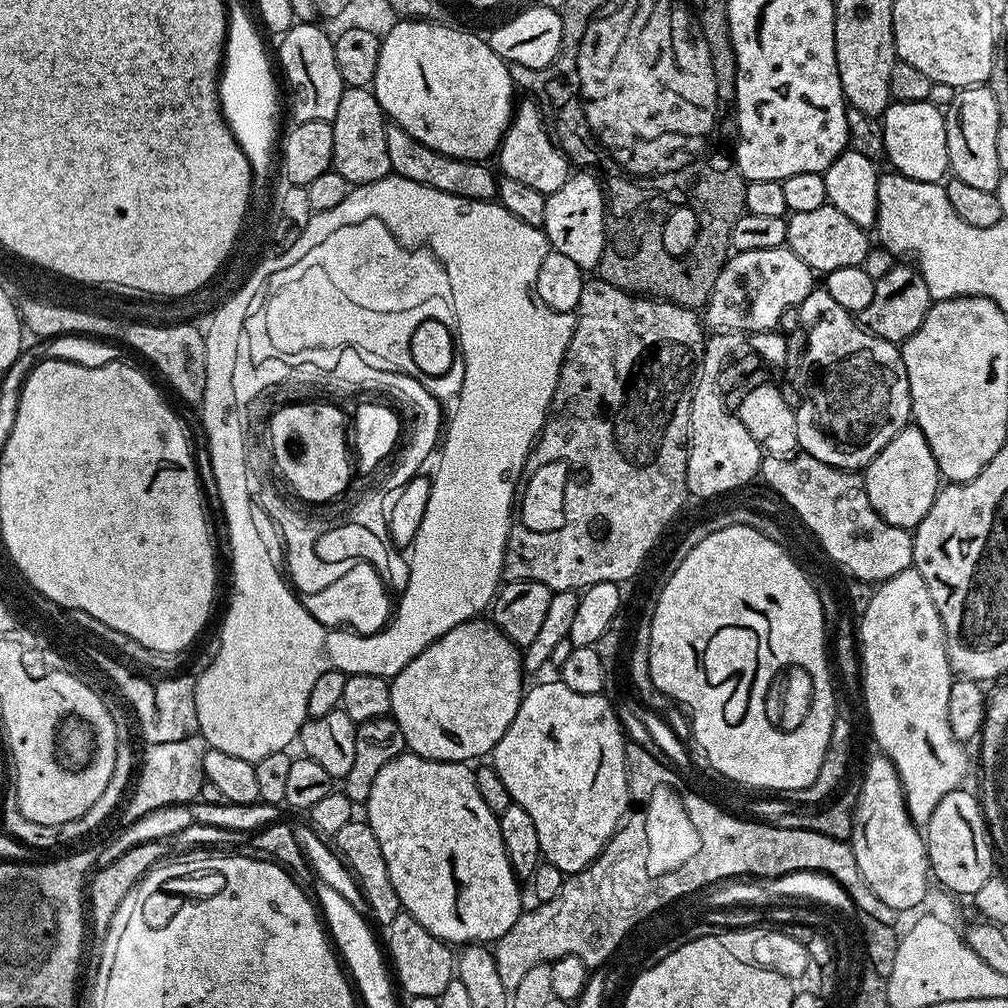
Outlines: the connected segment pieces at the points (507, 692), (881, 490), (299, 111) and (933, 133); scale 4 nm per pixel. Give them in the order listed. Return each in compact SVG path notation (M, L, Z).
M491 619L467 620L439 636L397 676L391 677L390 715L402 730L407 751L427 760L472 762L475 756L487 757L502 734L506 734L510 722L514 722L514 714L518 714L520 700L526 691L524 679L521 649L512 644Z
M906 426L871 460L863 469L866 494L870 498L870 506L886 522L899 528L914 530L926 518L937 492L942 487L942 477L934 462L934 454L930 454L930 446L915 426Z
M296 22L292 25L288 32L285 32L279 37L280 42L280 64L278 60L278 68L284 71L284 76L288 79L288 88L292 91L292 120L296 122L314 122L315 120L332 121L334 114L338 114L338 102L342 98L346 85L342 82L342 74L338 74L338 62L334 62L334 40L330 35L327 36L322 29L319 28L319 23L316 22Z
M927 100L892 102L884 112L882 125L884 156L900 175L931 184L943 181L949 175L946 122L944 112L937 105L930 104Z

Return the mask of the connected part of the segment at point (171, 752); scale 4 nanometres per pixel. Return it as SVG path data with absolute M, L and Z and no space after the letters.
M197 734L182 738L178 742L149 744L143 750L144 757L141 760L139 757L134 787L126 800L129 821L138 820L148 812L158 811L160 808L193 803L199 797L202 786L206 783L202 758L206 758L209 750L203 736Z

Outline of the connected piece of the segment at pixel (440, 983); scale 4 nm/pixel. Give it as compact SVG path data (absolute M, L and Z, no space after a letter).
M403 910L398 914L398 918L394 918L394 922L387 924L386 932L388 932L386 956L394 969L395 979L398 984L398 979L400 979L401 986L408 991L407 995L409 997L440 996L442 990L446 990L446 986L450 986L450 982L454 978L453 949L445 941L430 934L430 930L426 930L426 926L422 926Z

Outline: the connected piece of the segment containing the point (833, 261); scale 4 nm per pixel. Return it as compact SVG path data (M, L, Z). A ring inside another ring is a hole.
M829 204L816 210L793 212L787 221L787 247L818 274L859 267L872 247L871 241L868 242L869 233Z

